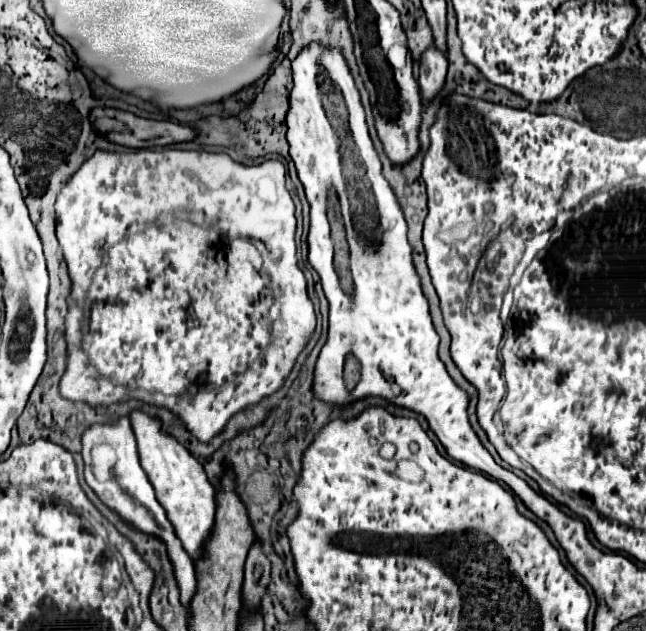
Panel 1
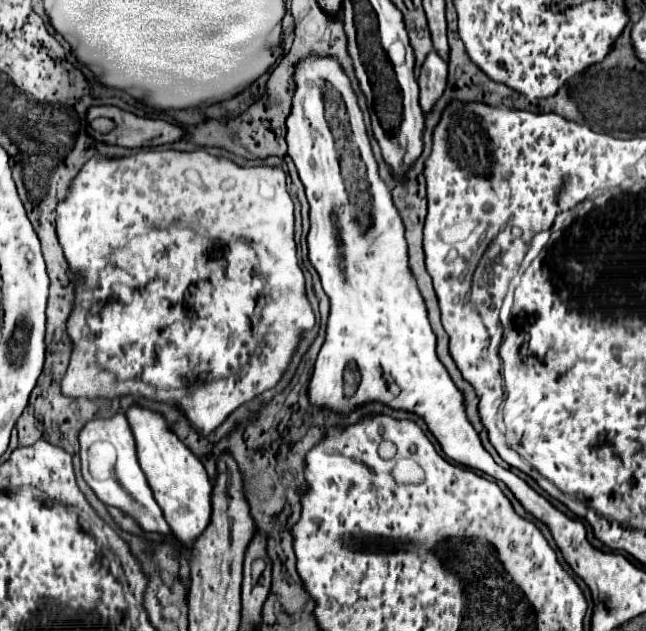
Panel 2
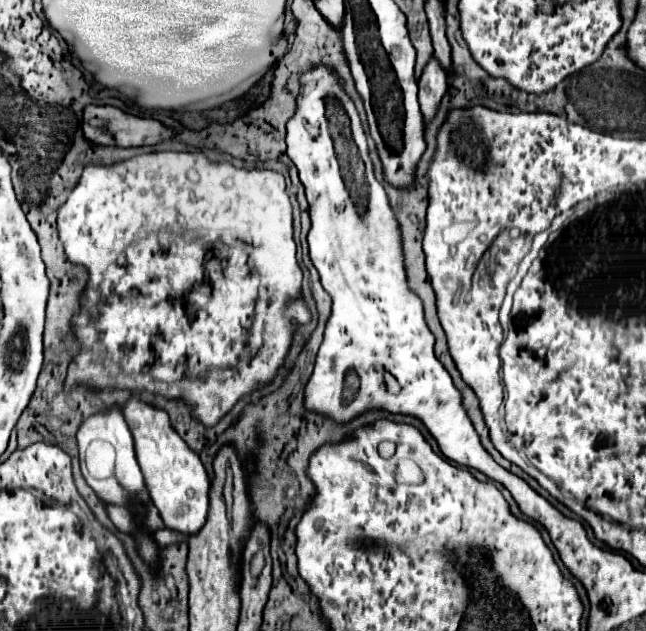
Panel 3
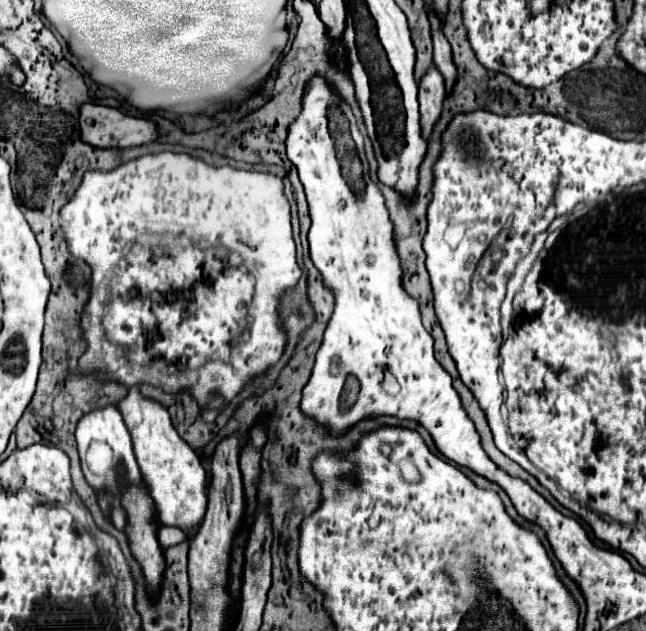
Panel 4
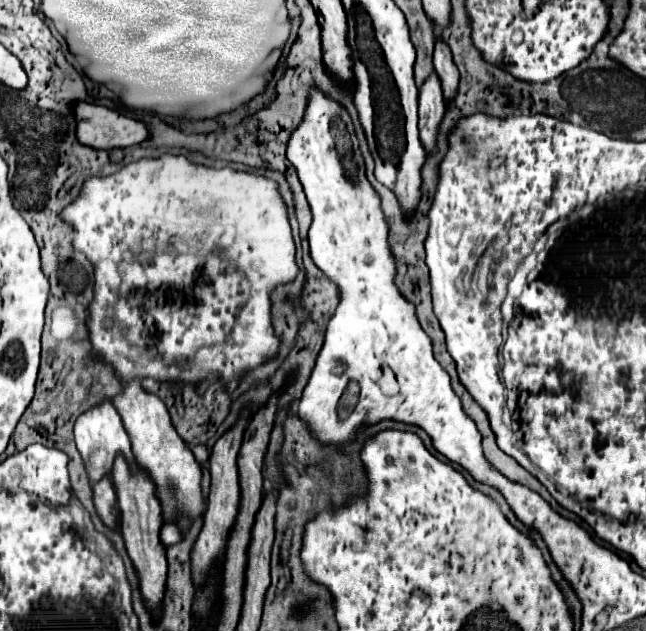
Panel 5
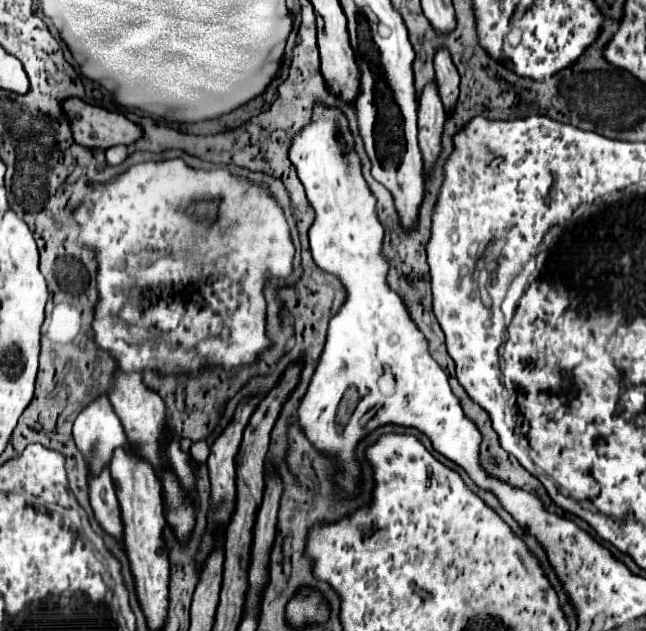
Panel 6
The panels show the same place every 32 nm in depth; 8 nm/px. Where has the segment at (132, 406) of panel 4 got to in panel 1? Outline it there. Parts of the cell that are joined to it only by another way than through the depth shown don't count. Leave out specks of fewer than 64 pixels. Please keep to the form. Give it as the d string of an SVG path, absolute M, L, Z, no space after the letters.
M132 410L130 424L138 442L140 464L148 480L152 482L156 500L166 510L166 516L174 526L176 536L182 540L182 546L188 552L188 556L192 560L198 560L202 554L202 540L208 538L208 532L214 524L214 514L216 514L214 486L208 482L202 464L174 436L162 430L158 418L140 410Z

